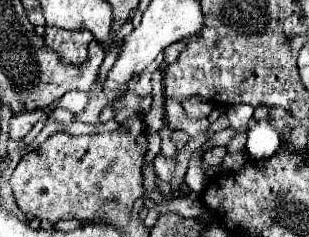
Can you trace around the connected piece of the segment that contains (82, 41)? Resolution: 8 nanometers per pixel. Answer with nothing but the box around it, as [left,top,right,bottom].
[44,25,92,65]

